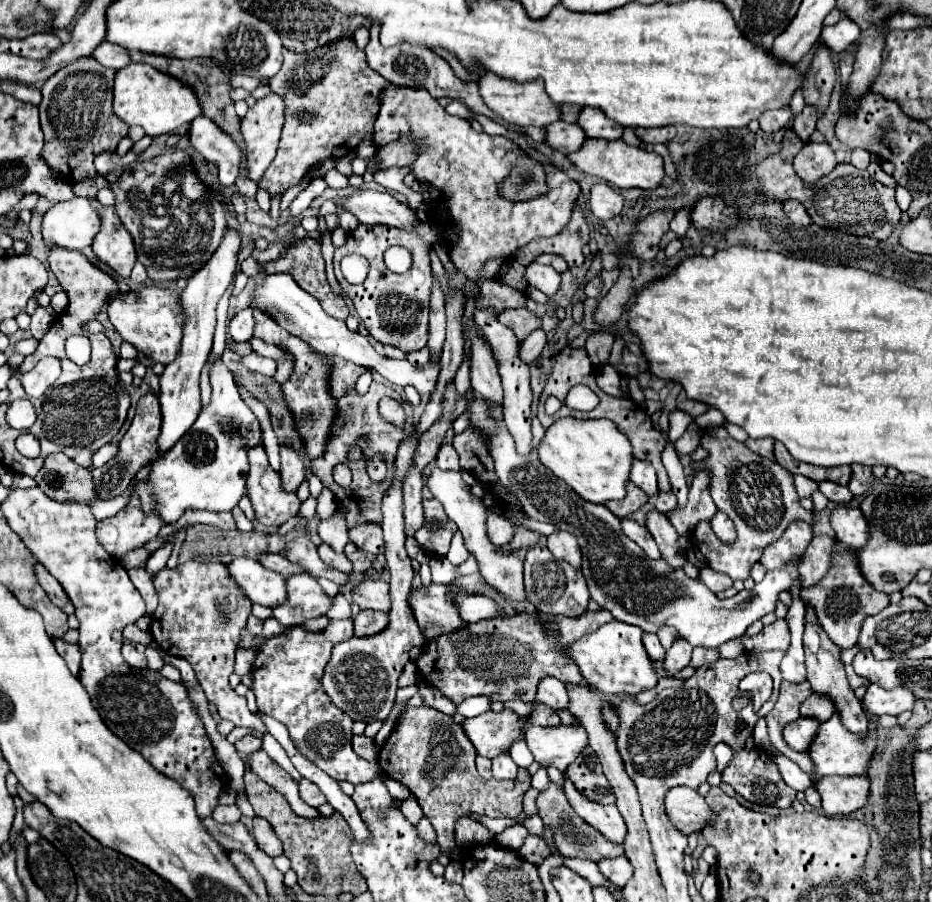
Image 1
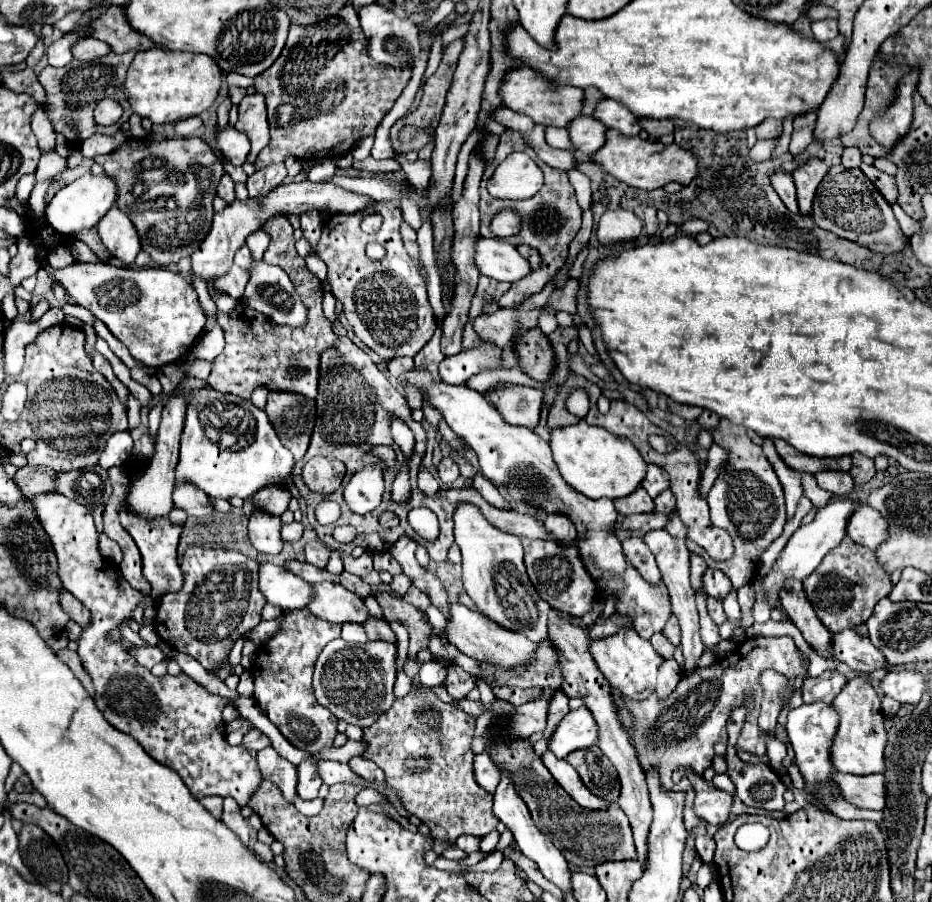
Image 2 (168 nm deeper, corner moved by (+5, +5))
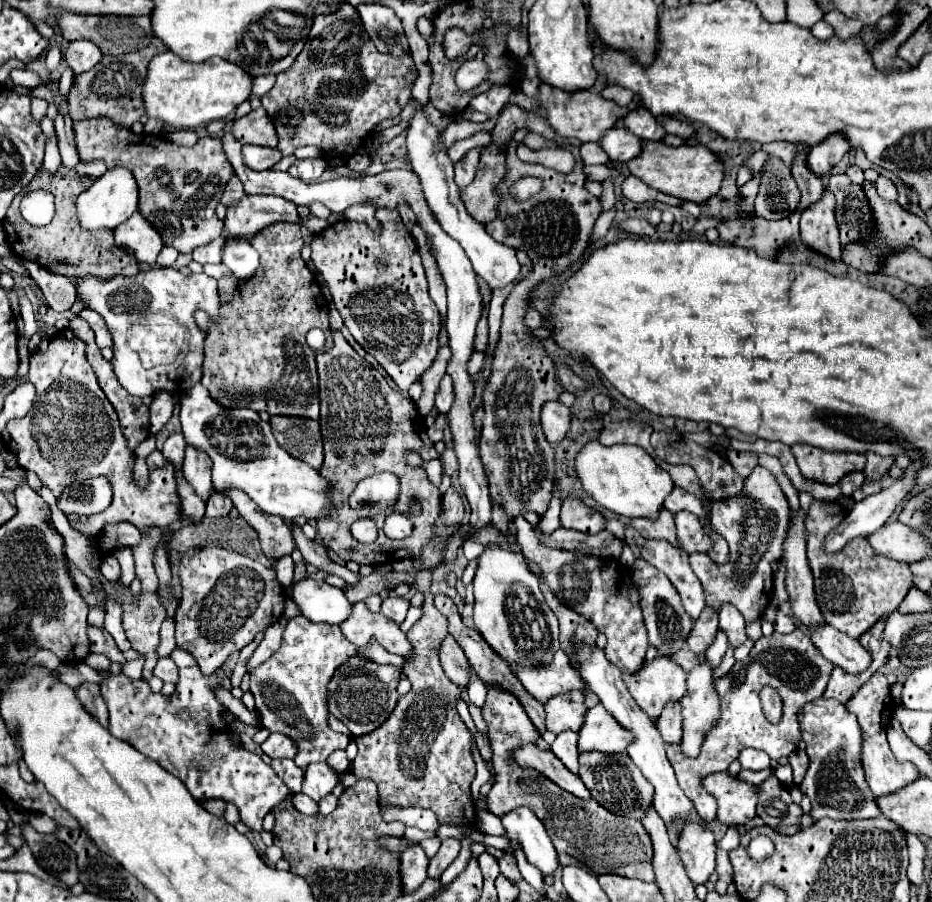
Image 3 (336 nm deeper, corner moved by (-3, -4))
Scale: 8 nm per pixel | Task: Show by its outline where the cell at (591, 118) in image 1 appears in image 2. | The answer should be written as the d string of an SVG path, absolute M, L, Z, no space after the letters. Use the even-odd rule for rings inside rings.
M613 100L599 102L593 116L597 116L607 128L621 130L625 136L637 136L641 132L639 118L629 110L625 110L625 106L621 106L619 102Z

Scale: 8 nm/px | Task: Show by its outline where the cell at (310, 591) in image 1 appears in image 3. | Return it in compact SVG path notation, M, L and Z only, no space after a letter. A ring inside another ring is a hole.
M363 601L353 603L349 617L339 623L339 629L357 647L367 645L371 639L375 639L389 653L397 653L401 657L411 655L411 643L399 625L391 619L385 619L381 613L371 613Z

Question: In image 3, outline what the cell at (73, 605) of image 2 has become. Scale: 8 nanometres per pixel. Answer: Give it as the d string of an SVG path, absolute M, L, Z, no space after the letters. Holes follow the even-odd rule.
M89 625L89 627L87 627L87 635L89 635L89 643L91 643L91 651L93 651L93 653L103 653L103 655L107 655L111 661L125 663L123 653L117 649L113 637L111 637L103 627Z

